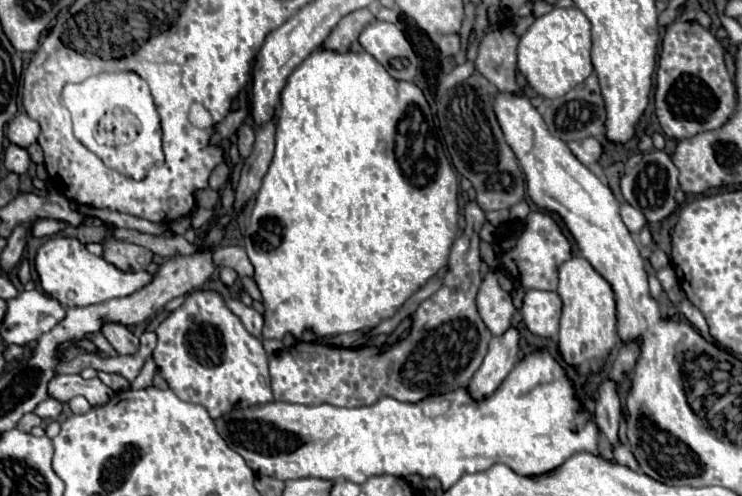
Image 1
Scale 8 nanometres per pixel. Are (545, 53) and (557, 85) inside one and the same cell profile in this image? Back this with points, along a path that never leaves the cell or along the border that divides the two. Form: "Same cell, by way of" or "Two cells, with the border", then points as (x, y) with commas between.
Same cell, by way of (559, 63), (562, 84)

